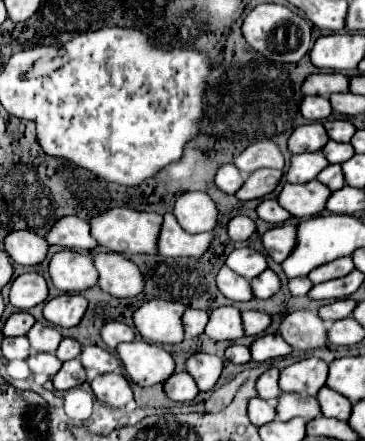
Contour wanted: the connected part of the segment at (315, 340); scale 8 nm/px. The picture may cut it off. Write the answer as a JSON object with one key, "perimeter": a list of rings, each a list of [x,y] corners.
{"perimeter":[[[297,310],[283,318],[279,332],[295,350],[315,350],[325,344],[327,328],[315,310]]]}

